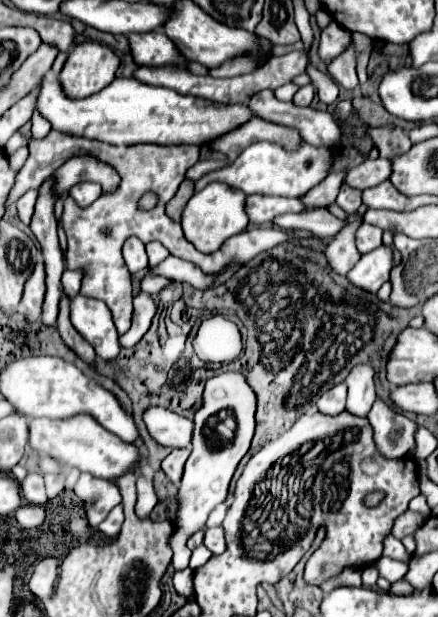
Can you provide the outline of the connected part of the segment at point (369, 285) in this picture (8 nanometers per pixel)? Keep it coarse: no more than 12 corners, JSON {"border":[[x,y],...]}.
{"border":[[394,245],[364,253],[348,279],[378,291],[394,267]]}

